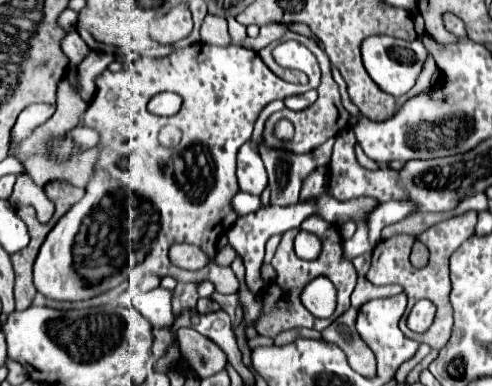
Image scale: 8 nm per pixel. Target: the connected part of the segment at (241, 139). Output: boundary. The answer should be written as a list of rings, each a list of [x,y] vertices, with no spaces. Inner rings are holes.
[[[208,43],[176,49],[168,57],[136,59],[120,73],[112,73],[108,69],[106,73],[100,73],[94,81],[96,95],[84,113],[82,125],[94,127],[100,133],[100,145],[104,149],[96,165],[96,173],[86,187],[86,195],[56,223],[39,249],[34,263],[34,285],[38,293],[54,301],[86,301],[118,287],[130,275],[174,277],[178,283],[196,285],[202,281],[212,281],[218,293],[238,293],[240,281],[232,269],[208,265],[200,271],[184,271],[170,263],[168,249],[174,243],[192,243],[204,249],[208,255],[214,255],[222,233],[226,233],[238,219],[238,213],[232,207],[234,195],[240,193],[236,181],[236,153],[252,137],[260,111],[270,101],[306,93],[308,89],[316,89],[320,83],[318,61],[302,43],[280,43],[278,63],[284,65],[284,61],[288,61],[290,69],[302,69],[310,81],[306,85],[286,83],[264,65],[256,51],[236,45],[214,47]],[[162,91],[178,93],[184,99],[180,113],[174,117],[154,115],[146,107],[148,101]],[[166,129],[176,129],[176,137]]]

